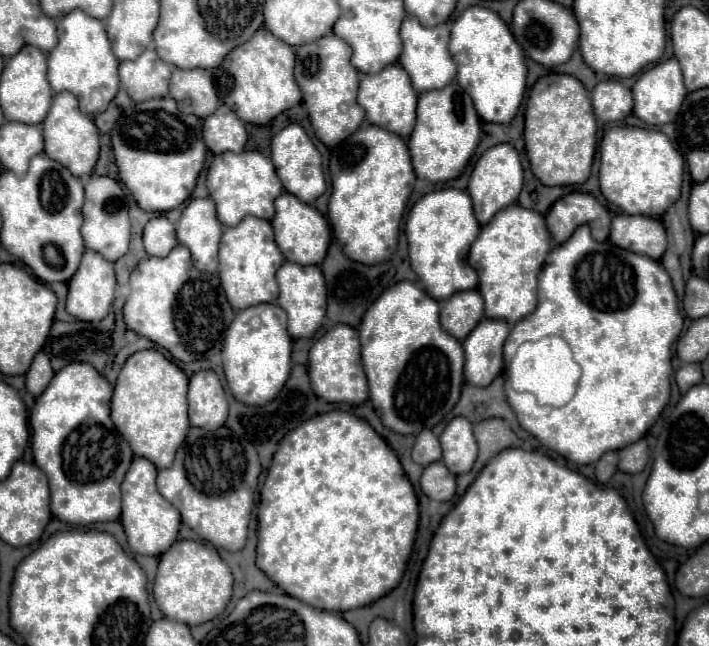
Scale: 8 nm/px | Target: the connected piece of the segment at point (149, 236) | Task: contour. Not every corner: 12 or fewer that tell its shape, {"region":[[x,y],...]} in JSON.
{"region":[[165,216],[143,228],[149,256],[167,256],[177,246],[175,226]]}

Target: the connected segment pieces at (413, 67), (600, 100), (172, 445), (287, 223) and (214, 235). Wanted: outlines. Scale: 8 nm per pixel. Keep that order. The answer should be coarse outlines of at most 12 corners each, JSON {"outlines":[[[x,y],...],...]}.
{"outlines":[[[401,24],[399,64],[417,92],[455,78],[449,26]],[[617,80],[593,88],[595,116],[623,120],[633,110],[631,90]],[[157,350],[129,356],[111,420],[133,454],[173,464],[187,376]],[[285,192],[275,200],[275,242],[287,262],[321,264],[329,226]],[[211,198],[191,200],[177,240],[201,272],[217,270],[221,230]]]}

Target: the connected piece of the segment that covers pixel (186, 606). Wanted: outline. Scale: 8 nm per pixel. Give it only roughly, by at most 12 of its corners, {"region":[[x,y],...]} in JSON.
{"region":[[177,540],[153,598],[187,626],[221,614],[233,574],[213,546]]}

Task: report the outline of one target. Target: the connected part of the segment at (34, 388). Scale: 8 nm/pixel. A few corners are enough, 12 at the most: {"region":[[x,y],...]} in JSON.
{"region":[[37,352],[29,372],[27,390],[39,396],[53,376],[45,352]]}

